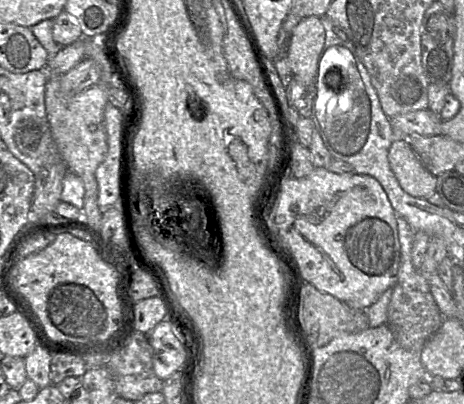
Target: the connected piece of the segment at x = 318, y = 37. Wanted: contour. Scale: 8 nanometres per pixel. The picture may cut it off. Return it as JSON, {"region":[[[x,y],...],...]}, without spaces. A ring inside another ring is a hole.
{"region":[[[316,16],[303,18],[294,27],[287,44],[287,61],[292,77],[304,84],[316,83],[325,29]]]}

